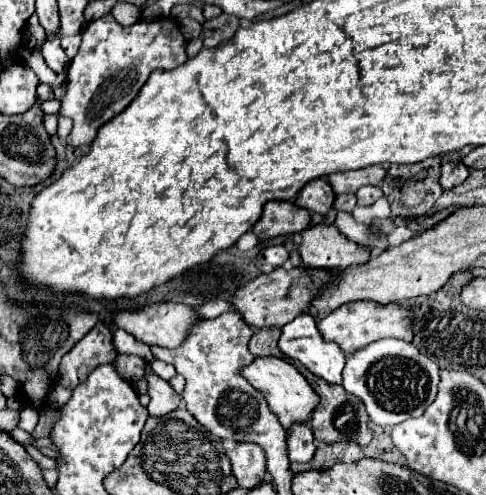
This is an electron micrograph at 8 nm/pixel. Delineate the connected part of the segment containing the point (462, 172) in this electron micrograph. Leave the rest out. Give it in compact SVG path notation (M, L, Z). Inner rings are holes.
M461 162L441 164L441 178L439 178L439 182L441 182L443 190L449 190L449 188L461 184L467 176L469 176L469 170L467 170L467 166L461 164Z

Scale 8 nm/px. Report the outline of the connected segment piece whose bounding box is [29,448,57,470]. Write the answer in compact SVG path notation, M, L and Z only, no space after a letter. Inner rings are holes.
M29 448L29 454L39 462L41 468L45 468L45 470L55 470L57 468L57 458L49 458L49 456L41 454L37 448Z

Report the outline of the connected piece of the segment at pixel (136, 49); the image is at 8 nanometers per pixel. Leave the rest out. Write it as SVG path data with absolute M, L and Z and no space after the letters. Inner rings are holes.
M105 14L89 22L81 36L83 42L69 64L67 92L59 108L59 116L69 116L75 122L71 134L67 136L67 144L71 146L91 144L97 130L137 96L139 88L153 70L171 70L187 60L185 38L179 32L177 22L171 18L139 20L125 28L117 24L111 14Z

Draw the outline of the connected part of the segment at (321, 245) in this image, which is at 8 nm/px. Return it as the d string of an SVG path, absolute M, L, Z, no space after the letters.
M317 224L287 240L297 244L297 250L306 268L345 270L351 264L369 260L369 250L347 240L333 224Z

